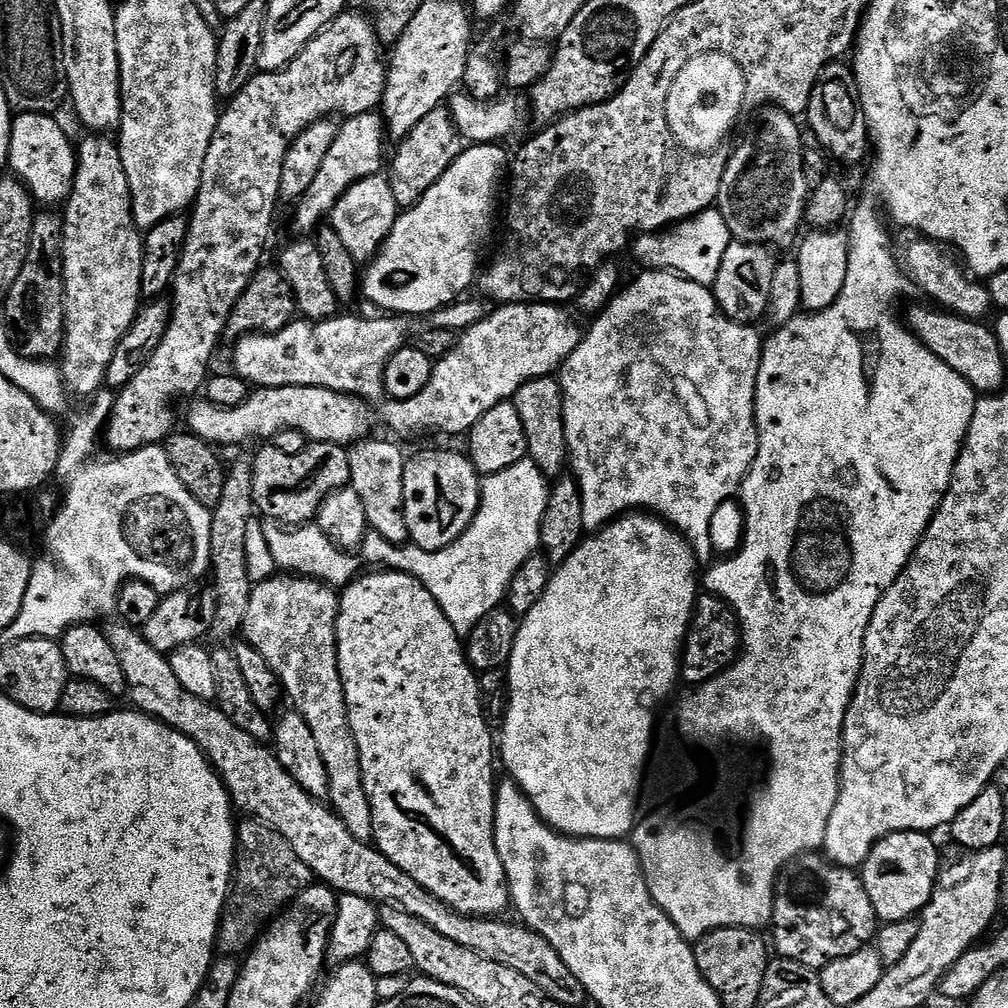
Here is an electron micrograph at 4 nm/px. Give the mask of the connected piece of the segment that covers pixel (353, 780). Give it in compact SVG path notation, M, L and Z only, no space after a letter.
M278 574L269 580L255 585L250 594L250 606L246 606L246 618L242 625L242 636L270 662L270 670L280 680L280 687L292 699L291 707L306 718L306 726L314 734L314 742L318 742L318 751L322 754L322 762L326 762L328 775L328 800L340 821L354 834L354 838L365 842L372 840L372 811L368 795L364 789L364 779L360 769L358 746L354 742L354 734L348 721L348 707L344 697L344 687L338 666L338 650L336 649L336 619L340 613L340 596L337 589L316 579L297 574Z

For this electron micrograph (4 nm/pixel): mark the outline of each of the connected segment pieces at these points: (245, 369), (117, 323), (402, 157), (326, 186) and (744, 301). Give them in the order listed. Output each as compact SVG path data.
M343 314L315 322L300 318L287 324L280 332L241 336L235 341L236 353L232 356L231 367L235 375L241 376L249 385L256 388L282 386L325 388L328 385L328 372L384 372L390 357L406 344L404 328L399 324L401 321L396 318L384 319L388 320L359 320L356 316L343 316Z
M88 134L78 144L76 181L62 212L62 259L64 261L64 347L62 371L69 393L92 396L108 379L108 367L120 340L130 330L142 307L144 238L132 217L132 195L122 166L120 149L104 134Z
M444 106L426 114L426 118L422 118L418 126L409 130L399 144L400 153L390 160L390 168L392 164L390 179L394 198L404 210L411 208L423 198L426 190L430 190L430 186L434 186L434 182L438 182L438 178L442 178L442 174L450 170L452 163L464 153L466 147L463 134L456 127L449 109Z
M375 111L363 112L357 116L349 116L337 129L334 146L330 146L330 154L326 154L326 162L322 162L322 170L318 170L318 178L310 182L306 194L300 197L296 208L296 224L301 233L312 234L321 227L320 219L331 217L334 206L346 194L350 186L368 176L377 175L380 167L385 167L384 140L386 141L386 124Z
M734 242L726 254L722 254L722 266L710 287L717 306L729 320L752 326L757 323L755 320L765 319L770 302L770 282L774 282L774 270L778 263L772 252L771 247L762 244Z

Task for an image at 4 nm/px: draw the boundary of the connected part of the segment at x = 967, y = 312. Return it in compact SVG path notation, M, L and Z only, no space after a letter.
M904 230L899 234L901 242L908 244L904 249L899 249L899 263L917 289L921 288L930 299L937 300L932 302L955 315L965 316L967 320L983 321L984 315L990 310L993 311L994 305L987 287L975 279L967 280L956 268L948 268L948 260L943 252L945 249L939 243L927 238L918 238L917 233L912 230Z

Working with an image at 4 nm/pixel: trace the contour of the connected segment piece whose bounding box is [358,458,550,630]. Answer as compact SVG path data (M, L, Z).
M531 458L519 460L506 470L483 477L478 488L478 507L475 516L472 517L472 523L449 548L427 552L415 546L394 546L377 532L369 531L358 549L358 555L365 565L373 569L391 569L393 572L404 572L412 576L433 596L446 618L457 630L471 629L483 616L501 607L516 572L527 559L538 552L542 518L546 514L549 491L550 480L543 470Z

